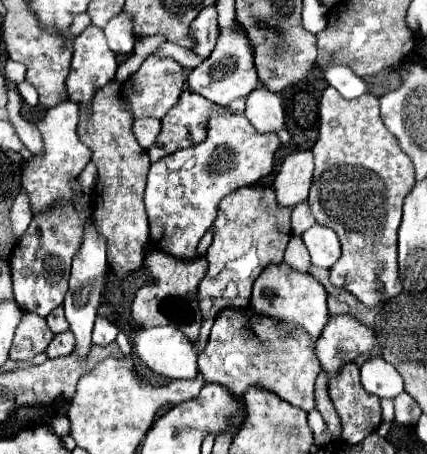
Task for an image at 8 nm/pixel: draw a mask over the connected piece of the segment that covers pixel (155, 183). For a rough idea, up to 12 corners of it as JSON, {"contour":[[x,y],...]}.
{"contour":[[243,114],[151,164],[150,241],[197,258],[221,198],[273,170],[281,142]]}

